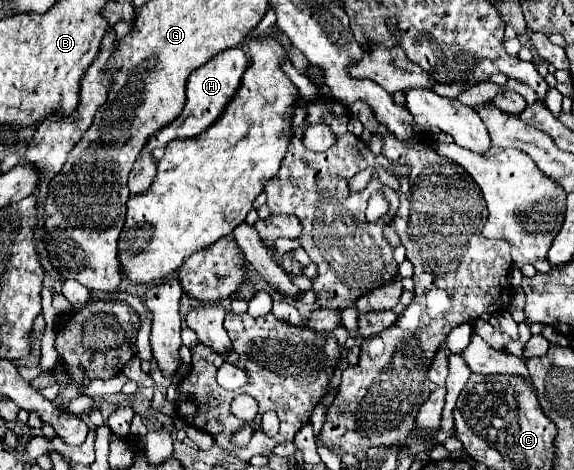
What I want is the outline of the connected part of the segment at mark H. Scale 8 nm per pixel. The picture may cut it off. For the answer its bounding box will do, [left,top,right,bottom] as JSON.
[141,47,249,155]

